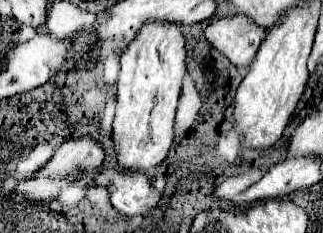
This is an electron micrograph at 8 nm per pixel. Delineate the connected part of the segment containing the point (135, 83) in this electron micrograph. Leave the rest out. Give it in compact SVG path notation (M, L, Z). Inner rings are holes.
M144 22L134 40L124 48L118 78L118 108L112 130L120 168L148 170L166 158L172 146L174 112L186 74L184 46L182 24Z

